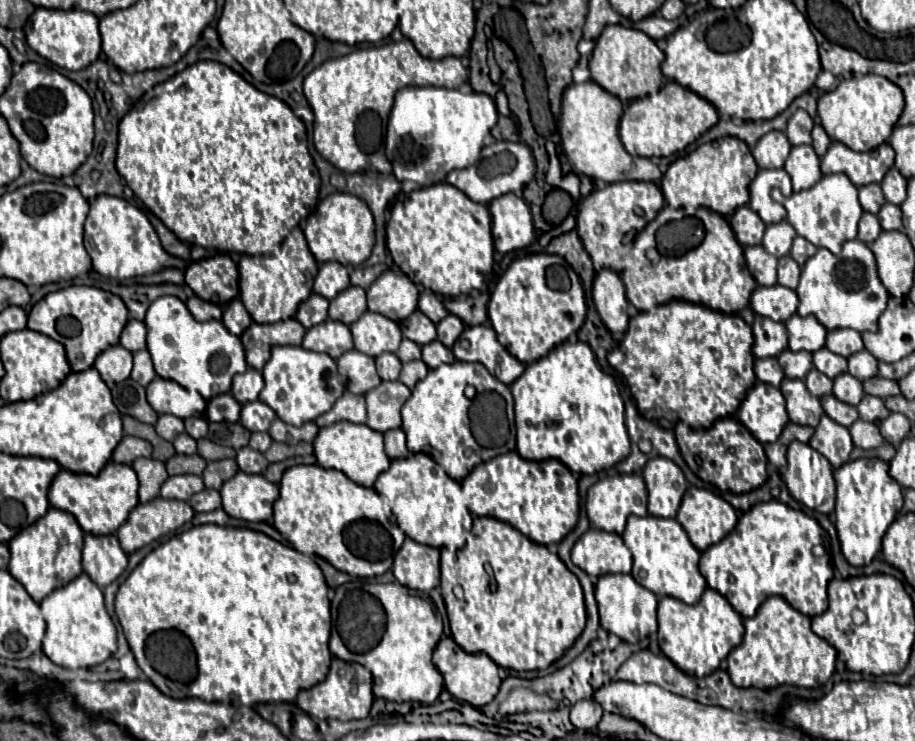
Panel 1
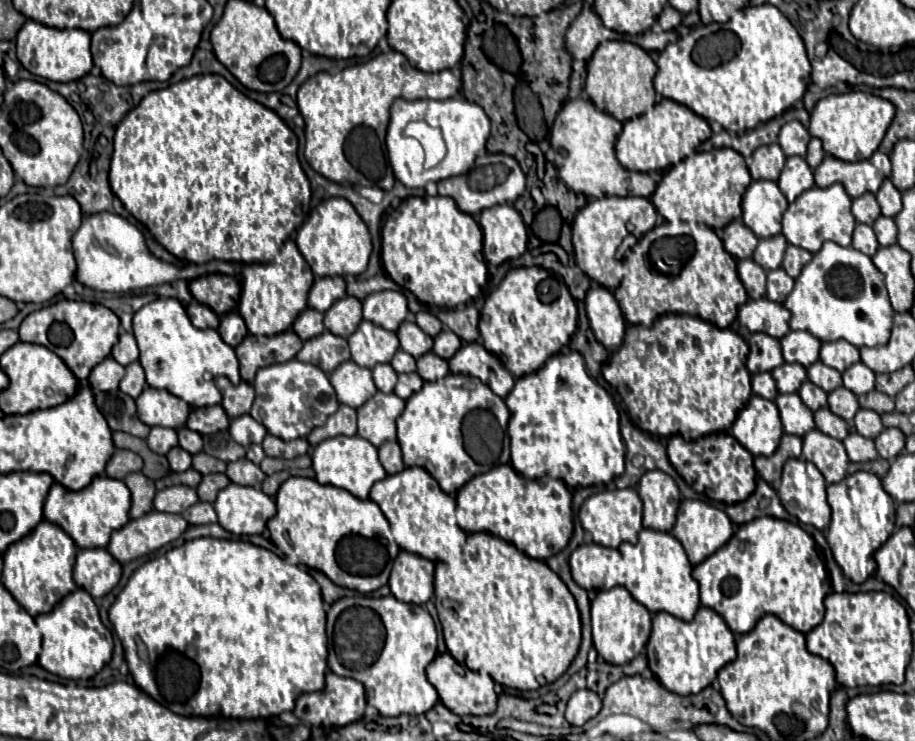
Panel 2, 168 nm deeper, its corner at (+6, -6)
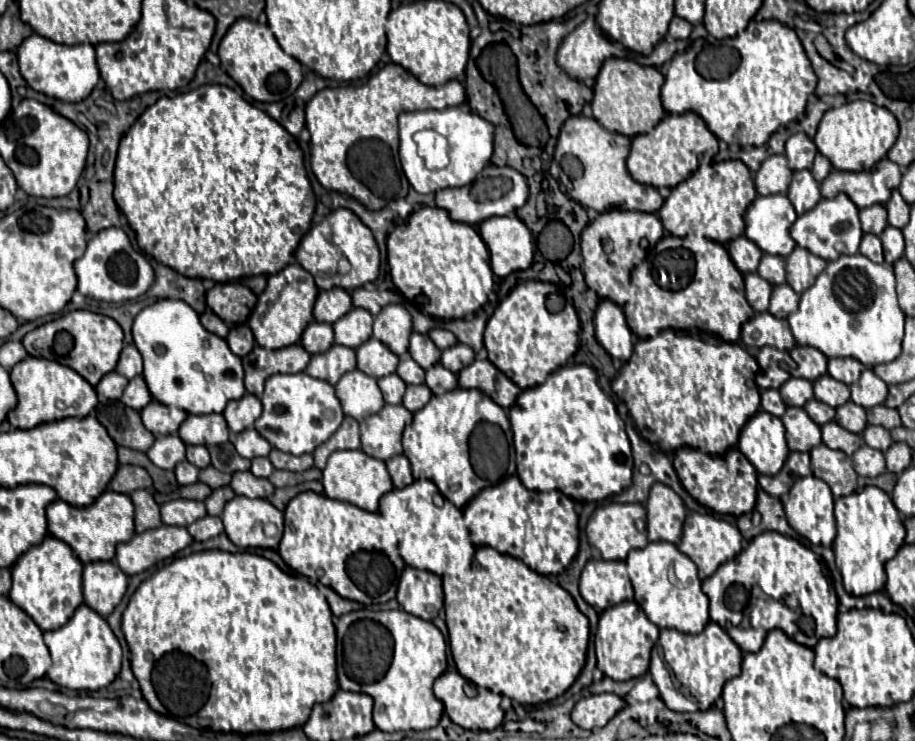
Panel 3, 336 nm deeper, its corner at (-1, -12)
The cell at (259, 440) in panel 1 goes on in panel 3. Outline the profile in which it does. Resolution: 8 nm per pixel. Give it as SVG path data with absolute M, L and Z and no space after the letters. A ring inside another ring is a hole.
M255 458L255 460L251 460L253 464L251 464L251 472L255 474L255 476L259 476L259 478L267 478L271 472L273 472L273 464L269 462L269 458Z

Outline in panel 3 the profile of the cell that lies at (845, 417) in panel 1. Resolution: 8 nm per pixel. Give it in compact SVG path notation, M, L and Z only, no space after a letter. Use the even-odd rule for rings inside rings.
M837 422L823 424L821 432L823 432L823 444L827 444L833 450L843 450L847 456L851 456L863 444L863 440L861 440L859 434L847 432Z

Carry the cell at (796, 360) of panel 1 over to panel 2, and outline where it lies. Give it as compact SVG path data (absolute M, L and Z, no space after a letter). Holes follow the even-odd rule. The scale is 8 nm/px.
M782 364L776 370L772 370L772 378L780 394L792 394L792 392L798 392L802 382L806 380L806 370L804 366Z

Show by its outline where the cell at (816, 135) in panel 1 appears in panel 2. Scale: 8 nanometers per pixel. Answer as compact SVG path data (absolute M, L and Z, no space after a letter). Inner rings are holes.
M812 138L810 144L808 144L808 154L806 154L806 162L808 162L808 166L814 170L814 168L822 162L822 158L824 158L822 144L820 144L818 138Z

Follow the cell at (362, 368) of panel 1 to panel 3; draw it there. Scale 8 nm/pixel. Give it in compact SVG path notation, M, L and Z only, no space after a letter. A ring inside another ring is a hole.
M361 370L347 372L335 384L335 394L341 400L343 412L357 420L373 416L385 404L377 380L373 376L367 376Z

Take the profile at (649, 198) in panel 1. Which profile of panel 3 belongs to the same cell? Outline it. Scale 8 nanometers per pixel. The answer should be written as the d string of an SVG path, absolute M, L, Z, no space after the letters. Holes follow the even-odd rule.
M607 210L599 214L581 234L581 254L583 254L583 274L585 282L591 290L595 290L601 298L609 298L615 304L623 306L629 300L625 284L629 282L629 274L635 266L635 254L643 252L639 248L641 238L647 238L651 246L663 236L663 226L657 214L635 212L635 210ZM603 240L613 242L613 250L607 254L603 250Z

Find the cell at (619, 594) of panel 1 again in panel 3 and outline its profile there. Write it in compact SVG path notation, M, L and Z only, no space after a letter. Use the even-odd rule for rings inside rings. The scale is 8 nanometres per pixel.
M625 600L601 612L599 626L595 634L597 666L601 672L613 680L631 680L647 672L649 654L659 638L659 628L645 616L641 606L633 600Z

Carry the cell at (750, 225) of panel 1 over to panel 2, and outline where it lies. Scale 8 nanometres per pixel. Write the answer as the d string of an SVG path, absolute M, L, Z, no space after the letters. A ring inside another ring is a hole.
M734 220L730 222L724 232L722 232L722 242L724 242L724 248L726 252L736 258L736 260L744 260L744 258L750 258L756 244L758 244L758 238L754 236L754 232L744 226L740 220Z

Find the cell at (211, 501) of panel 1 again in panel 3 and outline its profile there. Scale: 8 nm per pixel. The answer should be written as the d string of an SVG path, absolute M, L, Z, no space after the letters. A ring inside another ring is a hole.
M207 514L207 516L199 518L195 524L189 524L187 530L189 530L189 534L195 540L201 540L203 542L203 540L209 540L209 538L221 534L223 532L223 522L221 522L219 516L209 516Z

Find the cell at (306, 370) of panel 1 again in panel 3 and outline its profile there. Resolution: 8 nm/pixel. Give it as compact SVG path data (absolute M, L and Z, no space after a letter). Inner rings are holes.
M305 372L269 376L261 394L261 404L263 414L259 416L259 420L255 420L257 432L267 438L277 450L295 456L313 452L339 428L345 416L335 396L335 388L329 382L313 378Z

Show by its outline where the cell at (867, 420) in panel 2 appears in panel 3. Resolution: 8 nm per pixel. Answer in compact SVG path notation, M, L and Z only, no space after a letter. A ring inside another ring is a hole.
M869 424L865 430L863 430L863 440L867 446L871 448L877 448L881 452L885 452L889 446L891 446L891 434L887 428L879 428L879 426L873 426Z

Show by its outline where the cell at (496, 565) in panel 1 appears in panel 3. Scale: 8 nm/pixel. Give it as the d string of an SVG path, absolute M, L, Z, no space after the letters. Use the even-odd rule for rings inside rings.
M479 546L473 558L473 582L455 584L453 576L443 576L445 622L449 628L451 654L459 674L475 686L505 694L521 704L549 702L561 696L585 666L589 644L589 620L579 612L571 594L557 582L527 568L523 560L501 554L491 546Z

